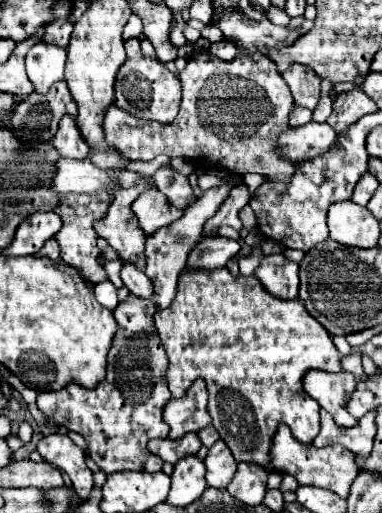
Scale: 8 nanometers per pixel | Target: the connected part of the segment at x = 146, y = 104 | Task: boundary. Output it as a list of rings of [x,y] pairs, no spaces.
[[[138,38],[126,40],[126,62],[116,76],[116,106],[136,118],[172,124],[180,108],[180,100],[182,100],[180,80],[158,60],[144,56]]]

